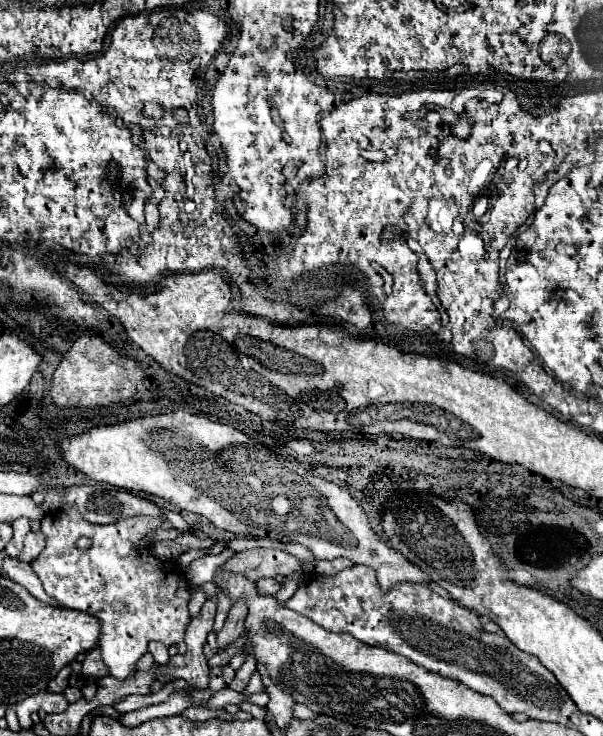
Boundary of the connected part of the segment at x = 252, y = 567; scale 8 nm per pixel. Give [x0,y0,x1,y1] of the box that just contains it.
[226,548,302,582]

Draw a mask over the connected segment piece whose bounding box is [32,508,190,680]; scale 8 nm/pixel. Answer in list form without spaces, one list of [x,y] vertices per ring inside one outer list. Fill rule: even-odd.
[[[76,508],[48,512],[40,520],[42,532],[46,536],[46,548],[32,560],[32,568],[44,584],[48,596],[56,598],[60,606],[82,610],[94,614],[102,622],[102,638],[100,650],[106,666],[110,668],[110,676],[124,680],[136,672],[136,662],[140,656],[146,654],[146,646],[150,640],[164,642],[166,646],[178,644],[184,640],[186,622],[190,620],[188,614],[188,600],[190,600],[190,584],[186,574],[178,562],[166,562],[152,554],[152,542],[146,540],[148,532],[158,530],[162,526],[162,518],[150,516],[134,516],[122,518],[114,524],[90,524],[84,522],[82,514]],[[86,536],[92,544],[86,550],[76,546],[78,538]]]

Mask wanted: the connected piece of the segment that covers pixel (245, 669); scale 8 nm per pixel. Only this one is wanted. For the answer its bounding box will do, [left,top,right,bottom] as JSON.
[228,644,256,692]

